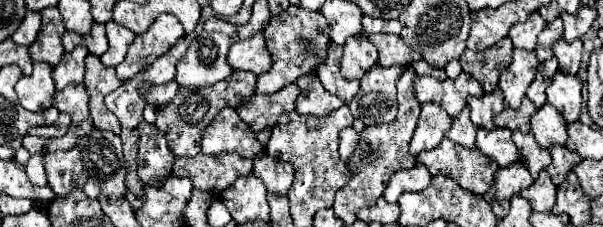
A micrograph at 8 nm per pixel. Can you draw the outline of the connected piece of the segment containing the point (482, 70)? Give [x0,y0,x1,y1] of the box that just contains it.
[459,37,513,93]

